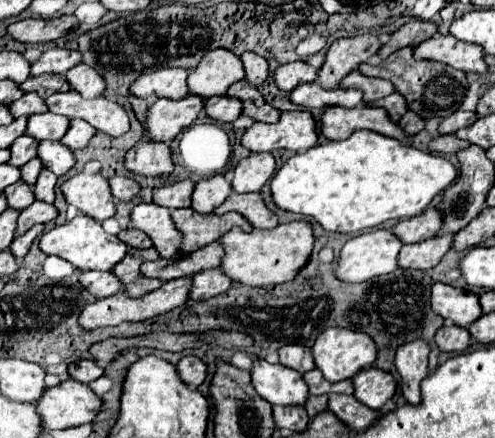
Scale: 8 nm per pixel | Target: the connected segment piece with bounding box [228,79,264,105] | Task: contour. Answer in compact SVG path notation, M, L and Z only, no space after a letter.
M238 81L234 85L230 85L228 89L228 97L236 97L240 101L254 101L254 105L264 105L264 99L260 95L260 91L256 87L246 85L246 81Z

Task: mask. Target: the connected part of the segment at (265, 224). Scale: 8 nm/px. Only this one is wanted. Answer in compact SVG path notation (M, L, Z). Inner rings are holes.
M230 193L228 199L214 209L216 215L224 215L228 211L240 213L244 219L250 221L256 229L274 229L278 225L278 219L268 207L264 205L260 193Z

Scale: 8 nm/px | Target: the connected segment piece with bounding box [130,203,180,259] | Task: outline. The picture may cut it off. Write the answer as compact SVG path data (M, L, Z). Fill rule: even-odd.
M140 203L132 209L130 225L152 239L160 257L170 259L178 251L178 229L174 229L168 209L154 203Z

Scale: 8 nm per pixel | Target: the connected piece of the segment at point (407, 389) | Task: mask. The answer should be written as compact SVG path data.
M412 341L402 345L396 351L396 369L402 377L402 395L406 403L418 405L420 397L420 381L428 375L428 343Z

